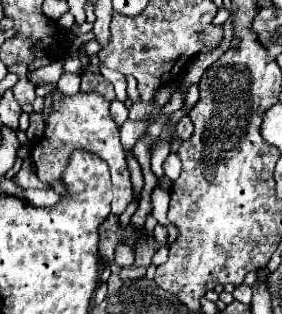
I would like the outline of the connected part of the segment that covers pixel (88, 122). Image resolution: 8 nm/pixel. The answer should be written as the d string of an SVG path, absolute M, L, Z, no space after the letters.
M56 89L52 93L52 107L50 107L50 115L46 117L44 135L38 141L34 141L34 145L32 145L32 161L36 165L38 179L44 181L44 183L58 181L62 177L64 165L68 165L68 157L74 149L86 149L90 153L96 153L108 163L110 177L112 177L112 191L114 191L112 213L114 215L124 213L126 205L134 197L134 191L132 191L130 171L128 171L126 157L124 157L124 151L122 151L122 143L120 143L118 125L110 117L110 103L94 91L64 97Z

